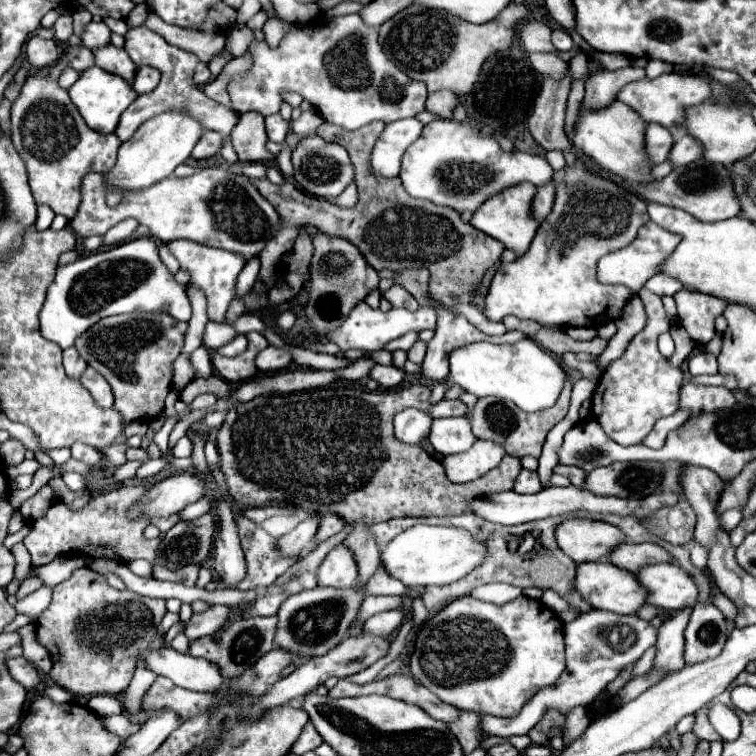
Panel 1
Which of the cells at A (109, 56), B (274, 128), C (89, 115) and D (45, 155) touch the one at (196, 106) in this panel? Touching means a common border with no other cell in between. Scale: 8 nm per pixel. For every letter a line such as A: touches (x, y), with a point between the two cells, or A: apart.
A: touches (130, 57)
B: apart
C: touches (123, 111)
D: touches (117, 137)

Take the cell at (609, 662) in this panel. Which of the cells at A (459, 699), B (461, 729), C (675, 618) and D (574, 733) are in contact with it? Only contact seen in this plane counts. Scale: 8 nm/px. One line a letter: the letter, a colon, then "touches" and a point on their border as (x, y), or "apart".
A: touches (540, 689)
B: touches (479, 726)
C: touches (656, 637)
D: touches (574, 707)

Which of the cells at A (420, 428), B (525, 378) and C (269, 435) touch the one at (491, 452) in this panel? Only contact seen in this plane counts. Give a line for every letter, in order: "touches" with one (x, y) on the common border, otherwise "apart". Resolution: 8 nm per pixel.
A: apart
B: apart
C: touches (472, 479)

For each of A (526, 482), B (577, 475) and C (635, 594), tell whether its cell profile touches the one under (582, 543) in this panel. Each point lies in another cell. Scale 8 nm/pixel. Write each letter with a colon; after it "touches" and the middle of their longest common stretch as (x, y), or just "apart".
A: apart
B: apart
C: touches (591, 560)

